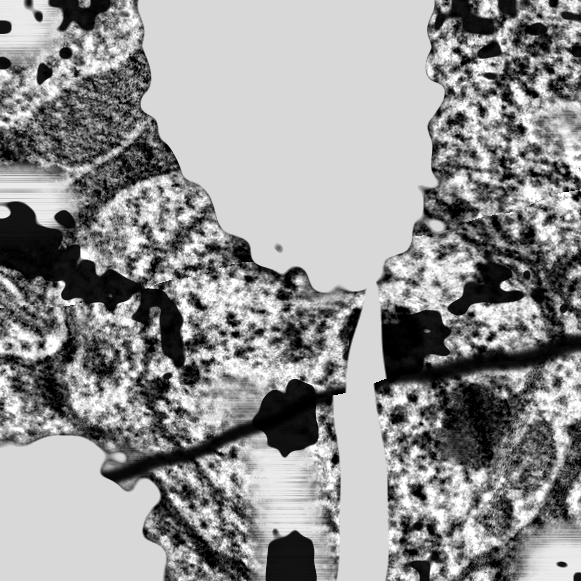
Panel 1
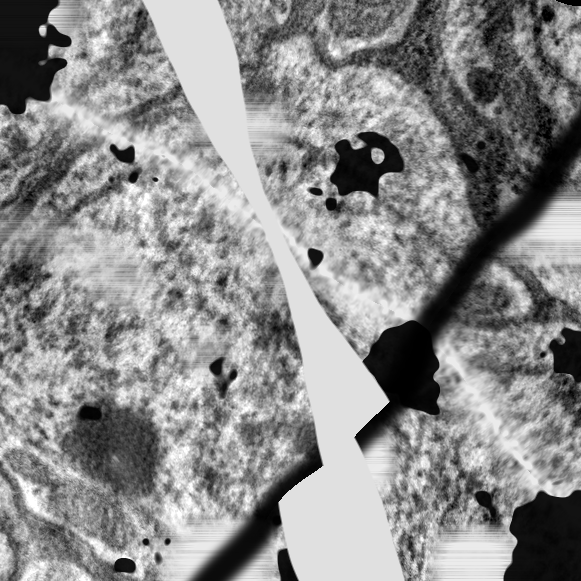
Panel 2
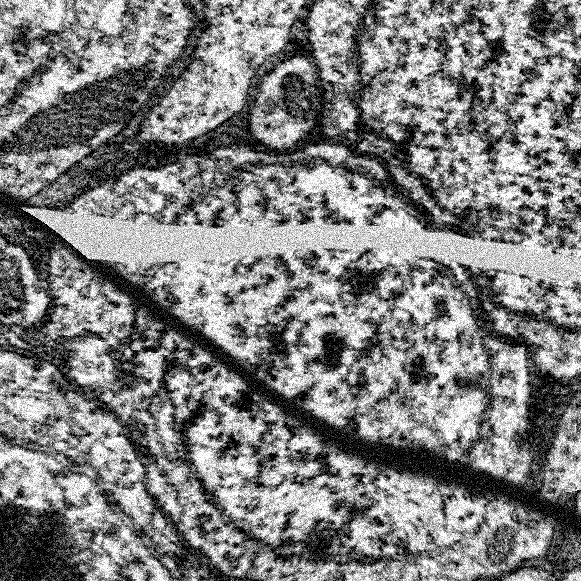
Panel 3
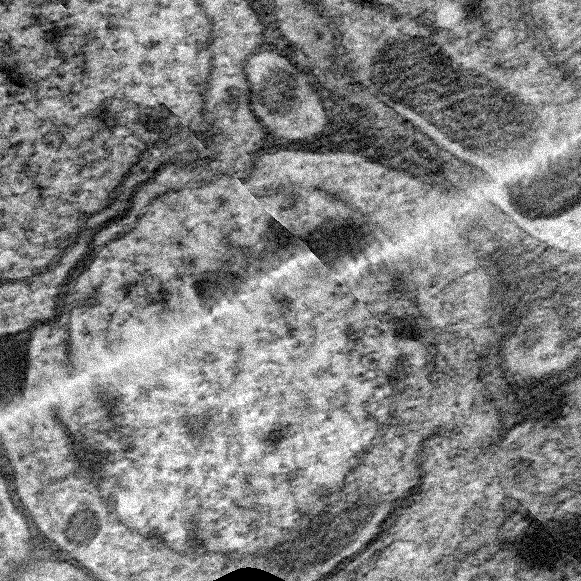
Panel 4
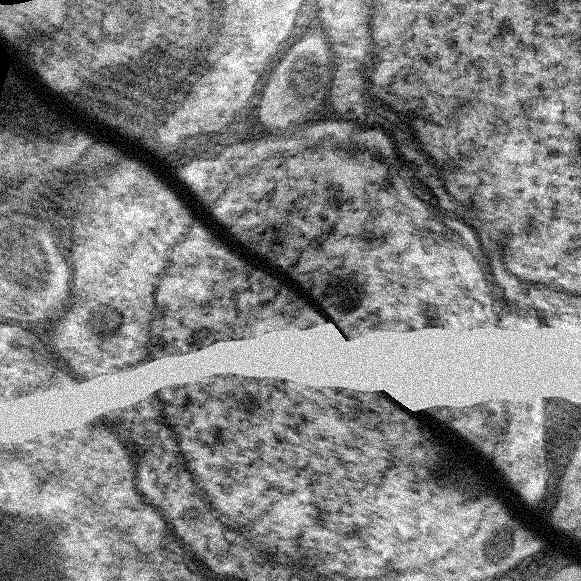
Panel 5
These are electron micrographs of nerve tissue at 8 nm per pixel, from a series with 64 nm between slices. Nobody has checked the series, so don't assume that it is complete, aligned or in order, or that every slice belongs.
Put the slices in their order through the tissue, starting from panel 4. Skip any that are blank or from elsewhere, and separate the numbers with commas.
4, 1, 5, 3, 2

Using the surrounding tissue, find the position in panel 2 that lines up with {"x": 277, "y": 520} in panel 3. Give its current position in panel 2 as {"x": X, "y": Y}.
{"x": 71, "y": 241}

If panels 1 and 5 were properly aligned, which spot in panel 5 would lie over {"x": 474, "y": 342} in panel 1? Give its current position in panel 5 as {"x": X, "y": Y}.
{"x": 420, "y": 296}

